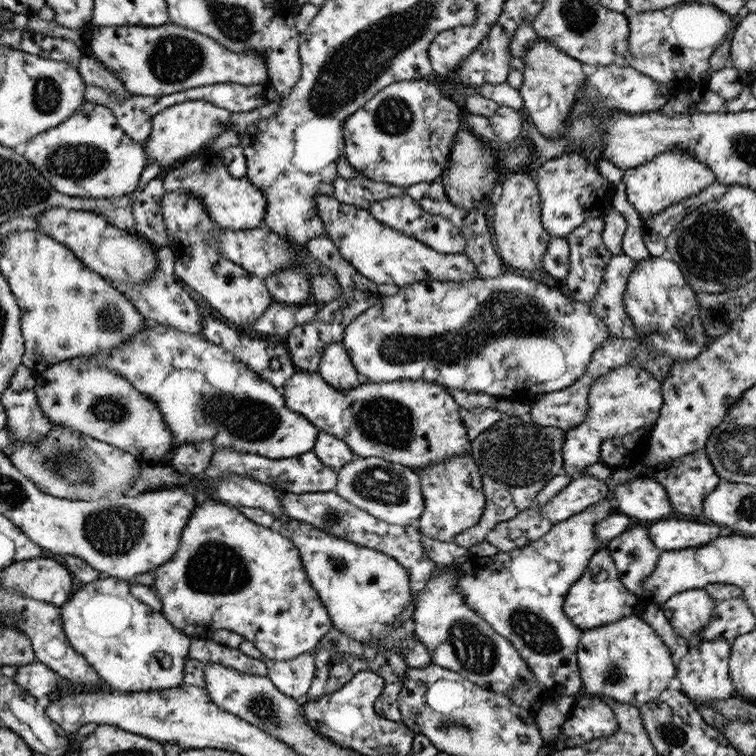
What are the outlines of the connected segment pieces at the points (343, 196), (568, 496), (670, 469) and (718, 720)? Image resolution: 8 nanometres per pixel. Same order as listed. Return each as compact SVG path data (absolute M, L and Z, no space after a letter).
M357 172L357 175L350 179L337 176L331 184L331 191L337 202L367 210L375 201L403 196L406 194L406 187L373 181Z
M587 474L574 476L565 488L539 508L539 514L553 525L595 505L608 492L610 490L603 479L591 478Z
M702 449L679 456L664 464L657 463L653 466L649 465L641 475L641 478L645 477L663 485L672 510L692 518L697 518L701 515L701 505L703 505L705 496L721 481Z
M713 637L708 641L699 640L683 654L683 657L677 662L674 672L674 681L679 682L679 692L696 706L696 710L700 712L704 722L716 730L720 730L728 719L709 709L708 704L711 701L724 700L735 695L728 675L731 642L733 642L733 638L727 639L727 637Z

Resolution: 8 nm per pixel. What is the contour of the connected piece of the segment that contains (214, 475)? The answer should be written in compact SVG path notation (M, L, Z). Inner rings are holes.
M221 447L214 451L203 475L208 480L221 479L227 473L245 475L258 480L281 494L302 494L303 492L330 492L336 485L336 470L327 467L317 459L313 451L305 452L291 458L268 459L256 454L241 453L233 449Z

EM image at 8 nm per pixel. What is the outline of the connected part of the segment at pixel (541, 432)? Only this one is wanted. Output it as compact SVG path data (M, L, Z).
M503 417L470 441L471 458L481 475L484 509L473 526L459 532L452 542L468 549L485 540L485 533L495 525L529 507L537 491L554 476L563 475L561 446L564 431L539 426L528 417Z

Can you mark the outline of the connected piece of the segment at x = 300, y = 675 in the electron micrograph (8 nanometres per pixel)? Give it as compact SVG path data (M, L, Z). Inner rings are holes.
M242 639L237 650L251 658L265 663L266 677L271 680L279 692L294 699L303 697L311 685L314 675L314 655L309 652L289 660L271 660L253 646L253 643Z

